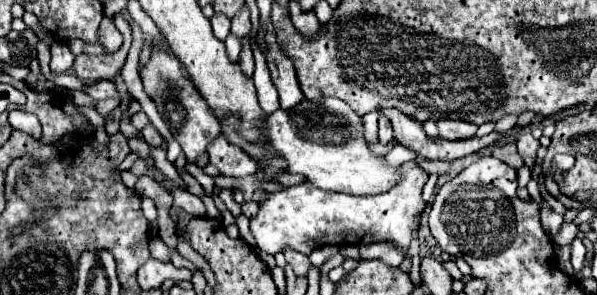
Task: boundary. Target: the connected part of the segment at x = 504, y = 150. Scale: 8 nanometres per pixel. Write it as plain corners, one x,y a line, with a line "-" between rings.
508,140
508,142
502,142
502,144
494,146
494,148
492,148
492,156
496,156
498,160
506,162
508,166
512,166
512,168
516,168
516,170
524,166
524,160
522,160
520,154
516,152
514,140

